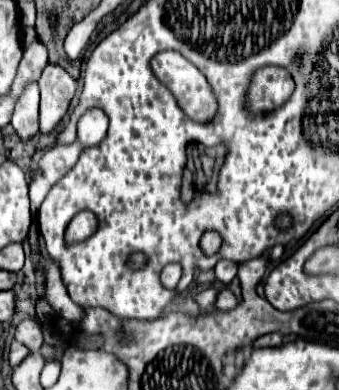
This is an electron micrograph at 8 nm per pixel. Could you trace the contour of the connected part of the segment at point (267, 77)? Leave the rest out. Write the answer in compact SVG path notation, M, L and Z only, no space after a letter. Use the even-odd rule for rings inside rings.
M282 67L258 69L248 91L248 105L252 111L272 111L284 105L284 101L288 101L292 89L294 81L286 69Z

